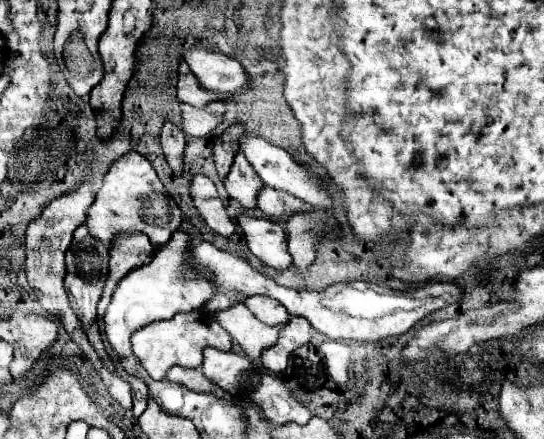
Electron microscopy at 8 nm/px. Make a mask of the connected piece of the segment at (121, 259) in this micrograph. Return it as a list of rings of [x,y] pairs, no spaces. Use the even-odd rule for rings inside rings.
[[[119,234],[113,238],[111,242],[111,250],[109,250],[109,276],[107,276],[107,282],[105,282],[105,290],[103,290],[103,296],[99,300],[99,328],[101,328],[101,334],[103,334],[103,314],[105,314],[105,308],[109,306],[109,300],[111,300],[111,294],[117,286],[117,282],[127,274],[131,272],[133,268],[139,268],[143,264],[147,264],[151,260],[151,254],[153,254],[153,244],[147,240],[145,234]]]

